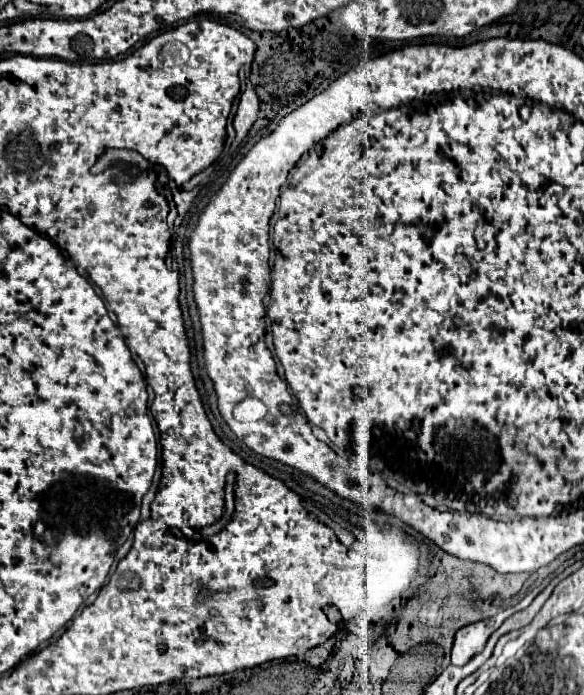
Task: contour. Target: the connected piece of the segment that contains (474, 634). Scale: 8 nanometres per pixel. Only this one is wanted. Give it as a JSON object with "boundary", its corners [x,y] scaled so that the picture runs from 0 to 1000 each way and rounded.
{"boundary":[[[920,843],[913,852],[906,852],[885,872],[878,875],[868,875],[854,883],[848,883],[844,889],[834,889],[834,892],[820,892],[820,895],[810,895],[810,898],[800,898],[793,901],[789,906],[783,906],[779,912],[779,924],[776,924],[776,932],[772,932],[772,955],[779,958],[793,958],[800,955],[800,950],[807,944],[813,944],[817,938],[824,938],[824,932],[830,929],[830,921],[858,901],[858,895],[865,889],[872,889],[875,883],[902,875],[913,860],[930,849],[930,843]]]}

